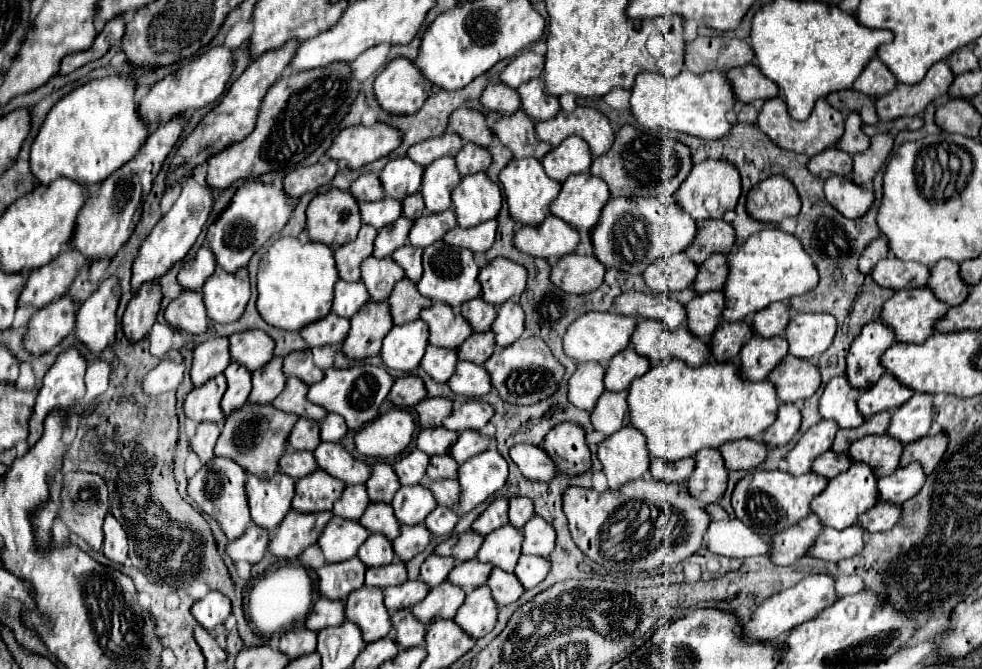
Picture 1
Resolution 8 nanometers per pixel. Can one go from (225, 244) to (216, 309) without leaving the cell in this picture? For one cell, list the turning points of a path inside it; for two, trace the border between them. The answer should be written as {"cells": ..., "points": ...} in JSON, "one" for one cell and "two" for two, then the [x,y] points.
{"cells":"two","points":[[216,266],[223,268],[224,272],[227,273],[235,273],[235,271],[238,271],[239,269],[246,268]]}

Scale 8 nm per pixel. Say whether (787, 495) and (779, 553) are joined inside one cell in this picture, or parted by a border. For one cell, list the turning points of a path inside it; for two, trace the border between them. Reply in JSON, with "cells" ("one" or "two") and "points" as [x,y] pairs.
{"cells":"two","points":[[769,541],[772,536],[788,529],[791,525],[795,525],[796,522],[808,517],[810,513]]}

